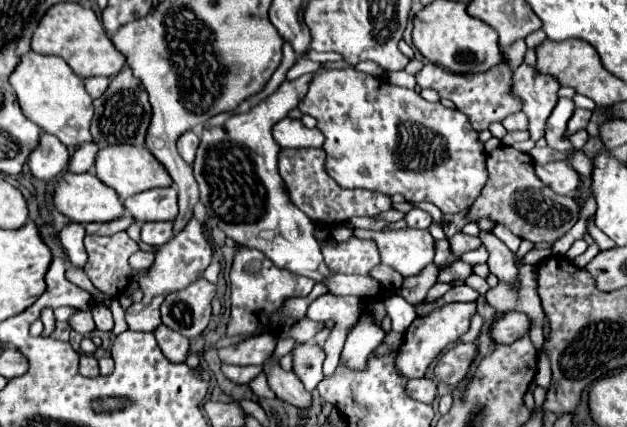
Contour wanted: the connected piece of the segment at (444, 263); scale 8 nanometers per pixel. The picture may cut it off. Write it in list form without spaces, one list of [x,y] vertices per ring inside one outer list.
[[[436,240],[436,266],[438,270],[444,270],[444,268],[450,268],[454,262],[458,262],[460,258],[454,258],[452,252],[450,252],[450,244],[448,240]]]

